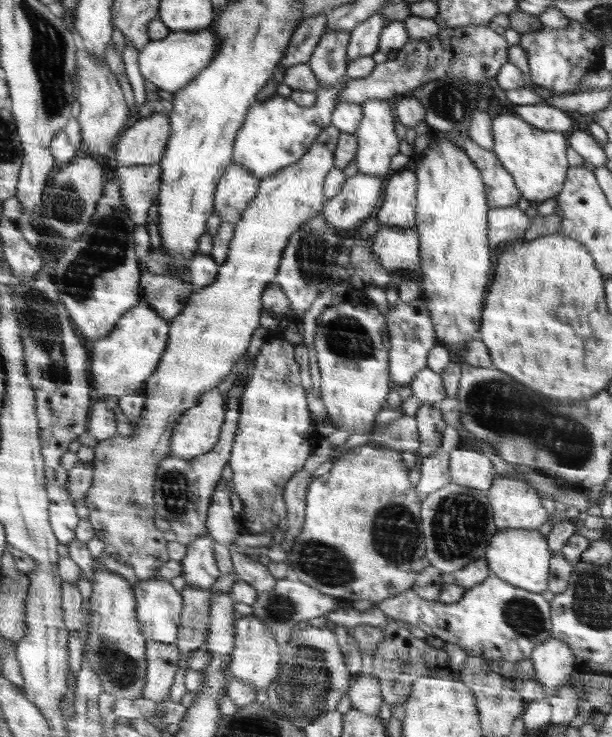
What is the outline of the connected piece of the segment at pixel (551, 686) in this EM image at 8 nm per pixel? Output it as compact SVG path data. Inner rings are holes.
M554 636L539 644L529 659L532 660L536 672L534 680L542 684L547 699L554 696L560 686L569 682L576 664L576 656L572 654L570 646Z

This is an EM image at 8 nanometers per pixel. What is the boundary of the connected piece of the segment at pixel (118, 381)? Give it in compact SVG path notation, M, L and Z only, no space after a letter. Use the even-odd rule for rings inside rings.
M143 297L120 319L110 335L91 343L92 385L99 399L105 396L122 398L142 392L151 376L159 369L170 342L170 322Z

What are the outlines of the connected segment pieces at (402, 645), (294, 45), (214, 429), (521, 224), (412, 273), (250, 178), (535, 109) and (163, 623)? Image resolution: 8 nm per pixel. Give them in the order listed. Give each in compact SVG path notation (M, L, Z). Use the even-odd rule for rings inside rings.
M390 621L383 632L384 640L380 641L373 654L371 674L380 680L383 704L390 704L390 707L394 707L406 702L416 679L430 676L439 670L436 661L439 644L416 638L409 628L406 628L406 624L399 621Z
M319 15L300 24L298 30L295 30L295 34L292 35L287 54L284 54L283 60L279 66L276 66L275 71L280 70L280 66L286 69L295 64L308 64L314 48L319 44L319 38L326 28L326 22L328 22L327 17Z
M215 387L199 399L196 407L183 413L172 434L172 457L196 459L219 442L224 423L224 398Z
M518 206L492 208L488 215L491 248L498 248L498 244L502 244L502 242L520 238L524 234L528 222L530 222L530 218L522 210L518 210Z
M381 225L372 240L371 252L376 254L378 262L392 277L397 280L404 277L414 279L422 271L422 253L419 251L419 232L416 227L391 227Z
M233 161L219 180L216 191L216 214L223 222L238 223L250 201L258 194L260 180Z
M514 104L515 115L523 117L528 124L536 128L554 132L570 132L572 130L570 116L559 108L548 104L516 105Z
M152 578L132 586L138 602L138 619L143 636L150 641L175 643L180 628L182 597L168 580Z

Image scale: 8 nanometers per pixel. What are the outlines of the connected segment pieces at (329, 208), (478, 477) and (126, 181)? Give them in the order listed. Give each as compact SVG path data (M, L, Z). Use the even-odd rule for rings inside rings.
M358 172L347 177L340 192L326 200L320 213L332 228L350 229L370 216L382 194L382 178Z
M461 445L451 452L451 474L452 483L486 492L496 476L492 462L480 452L470 450L469 445Z
M160 164L119 166L113 169L120 182L123 202L136 224L147 224L148 210L156 204L160 190Z

